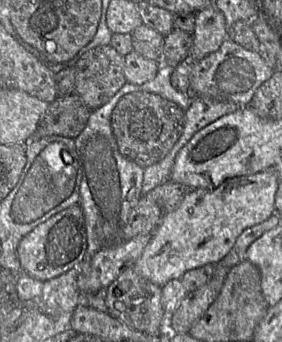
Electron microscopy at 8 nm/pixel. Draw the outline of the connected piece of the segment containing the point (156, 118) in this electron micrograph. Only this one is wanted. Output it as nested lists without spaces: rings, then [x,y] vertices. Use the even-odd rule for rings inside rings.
[[[132,92],[122,96],[111,115],[111,127],[120,153],[142,168],[166,157],[184,129],[184,111],[155,93]]]

